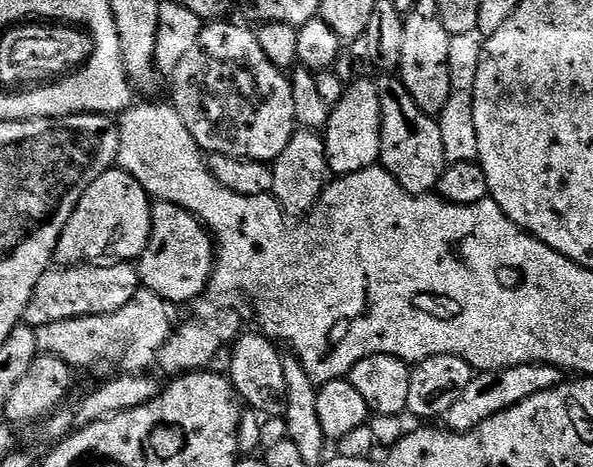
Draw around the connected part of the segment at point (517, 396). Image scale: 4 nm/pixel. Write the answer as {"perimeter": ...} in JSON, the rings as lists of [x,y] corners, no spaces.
{"perimeter":[[[524,364],[523,366],[511,366],[498,372],[483,372],[474,375],[471,386],[463,390],[459,402],[451,406],[443,417],[444,427],[451,432],[471,432],[483,422],[495,418],[503,410],[523,402],[540,392],[546,392],[556,388],[562,383],[562,369],[555,368],[551,364]]]}

